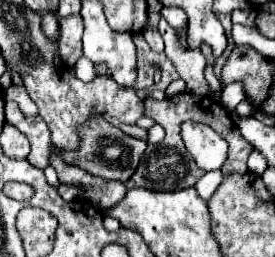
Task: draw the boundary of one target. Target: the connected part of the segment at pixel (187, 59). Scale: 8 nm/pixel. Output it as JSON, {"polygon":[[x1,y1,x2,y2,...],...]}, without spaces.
{"polygon":[[164,18,160,20,158,30,160,30,164,44,166,44,164,54,170,58,170,62,178,70,180,78,186,82,186,90,194,92,194,94,208,94,210,88,208,88,208,82,204,78,204,66,206,66,204,56,200,52,192,54,192,52,184,50,176,40,174,30,170,28,170,24]]}

